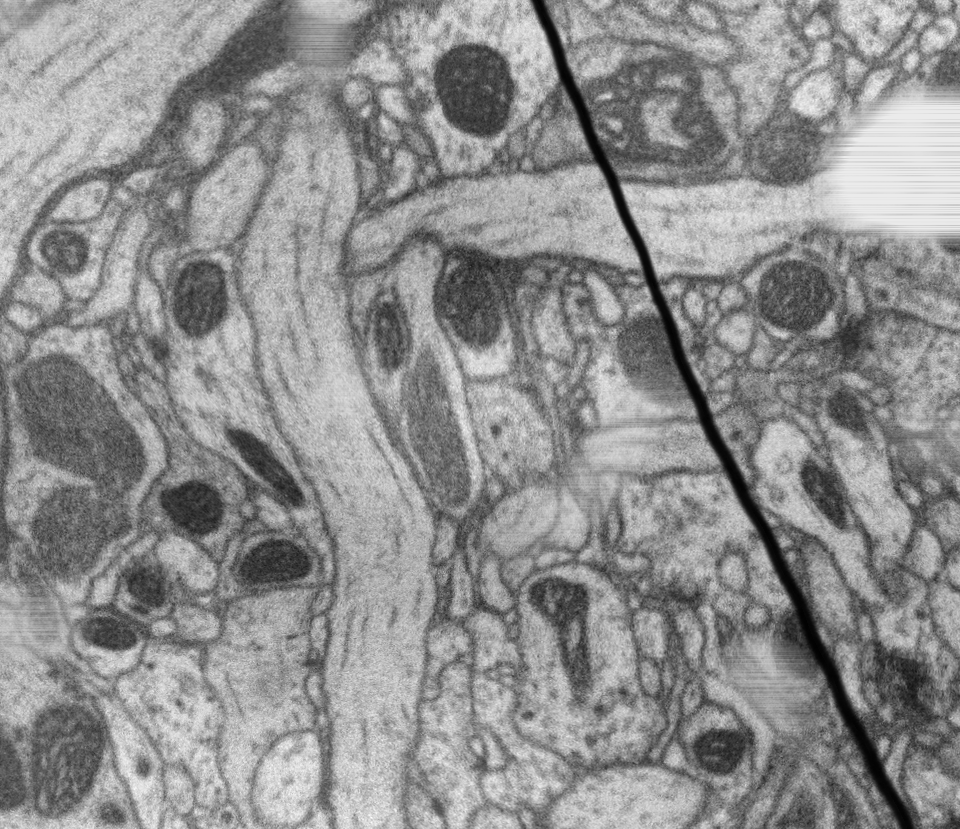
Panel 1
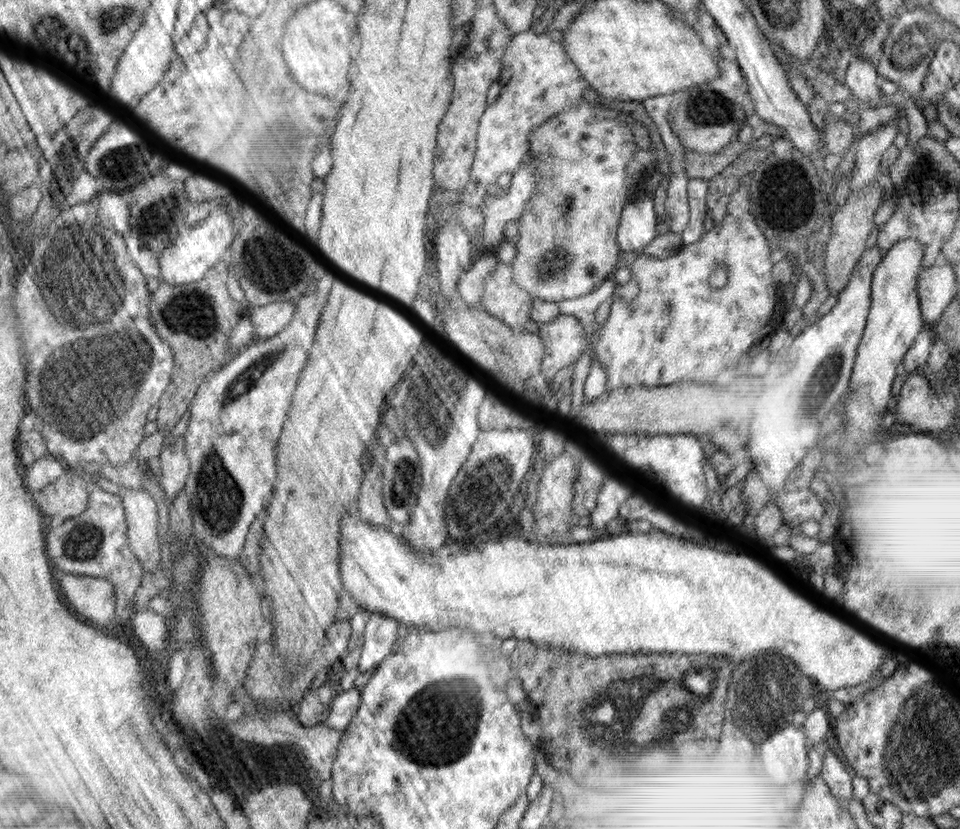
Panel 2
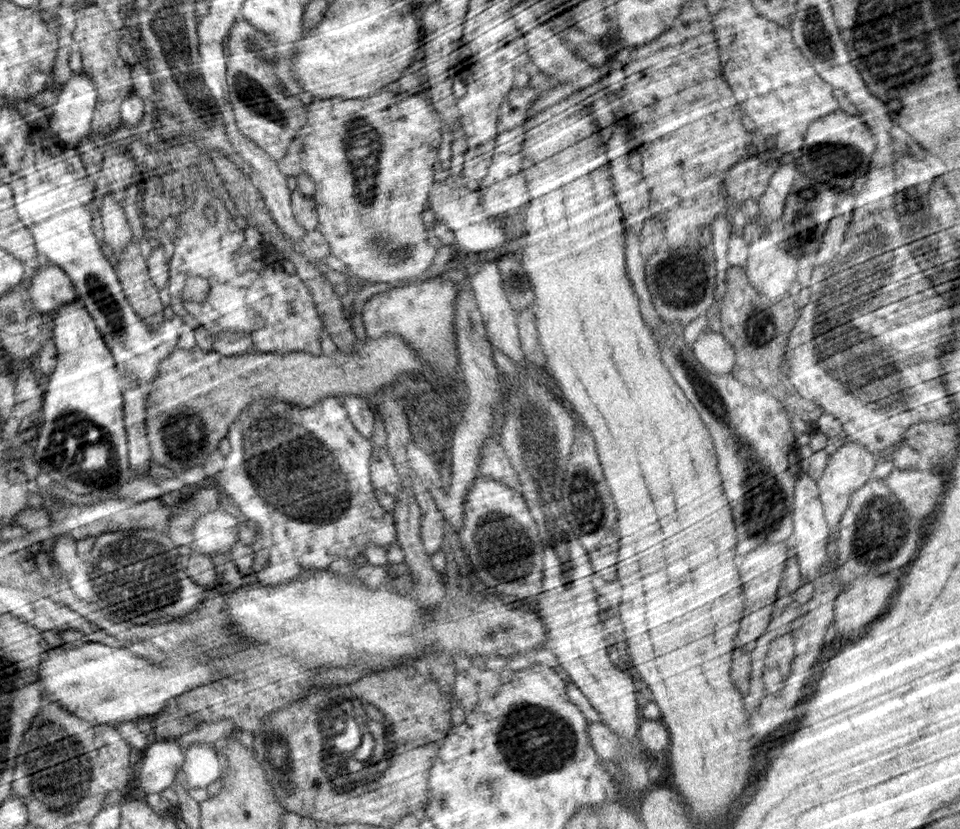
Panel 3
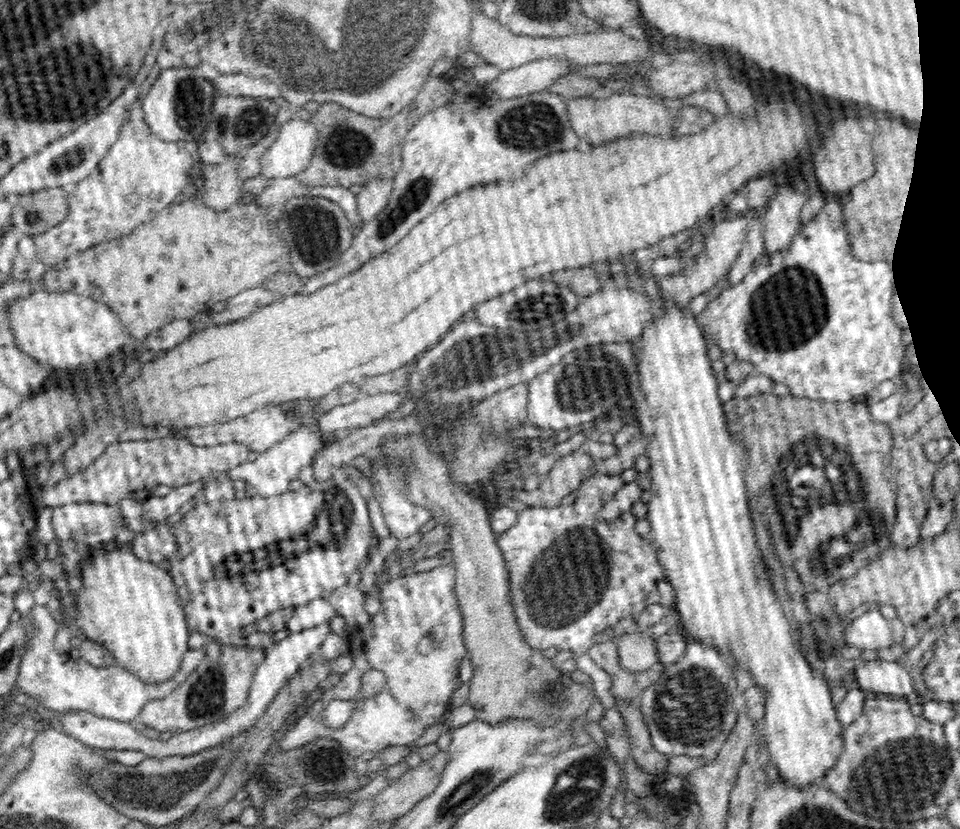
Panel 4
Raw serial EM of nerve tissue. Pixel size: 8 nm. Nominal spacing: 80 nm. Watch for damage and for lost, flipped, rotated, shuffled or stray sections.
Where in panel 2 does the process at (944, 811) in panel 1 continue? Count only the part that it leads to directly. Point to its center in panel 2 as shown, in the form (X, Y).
(949, 63)

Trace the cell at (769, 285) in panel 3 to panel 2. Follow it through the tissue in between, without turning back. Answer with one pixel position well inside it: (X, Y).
(187, 259)

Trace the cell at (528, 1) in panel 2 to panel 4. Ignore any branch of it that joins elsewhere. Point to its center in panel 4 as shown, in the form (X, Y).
(92, 524)

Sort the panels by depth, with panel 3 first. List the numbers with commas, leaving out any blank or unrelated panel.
3, 4, 1, 2

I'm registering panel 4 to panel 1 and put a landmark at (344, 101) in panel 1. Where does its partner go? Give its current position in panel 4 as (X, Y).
(743, 182)

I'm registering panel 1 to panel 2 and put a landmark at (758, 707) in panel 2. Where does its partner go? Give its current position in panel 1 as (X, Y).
(778, 137)

